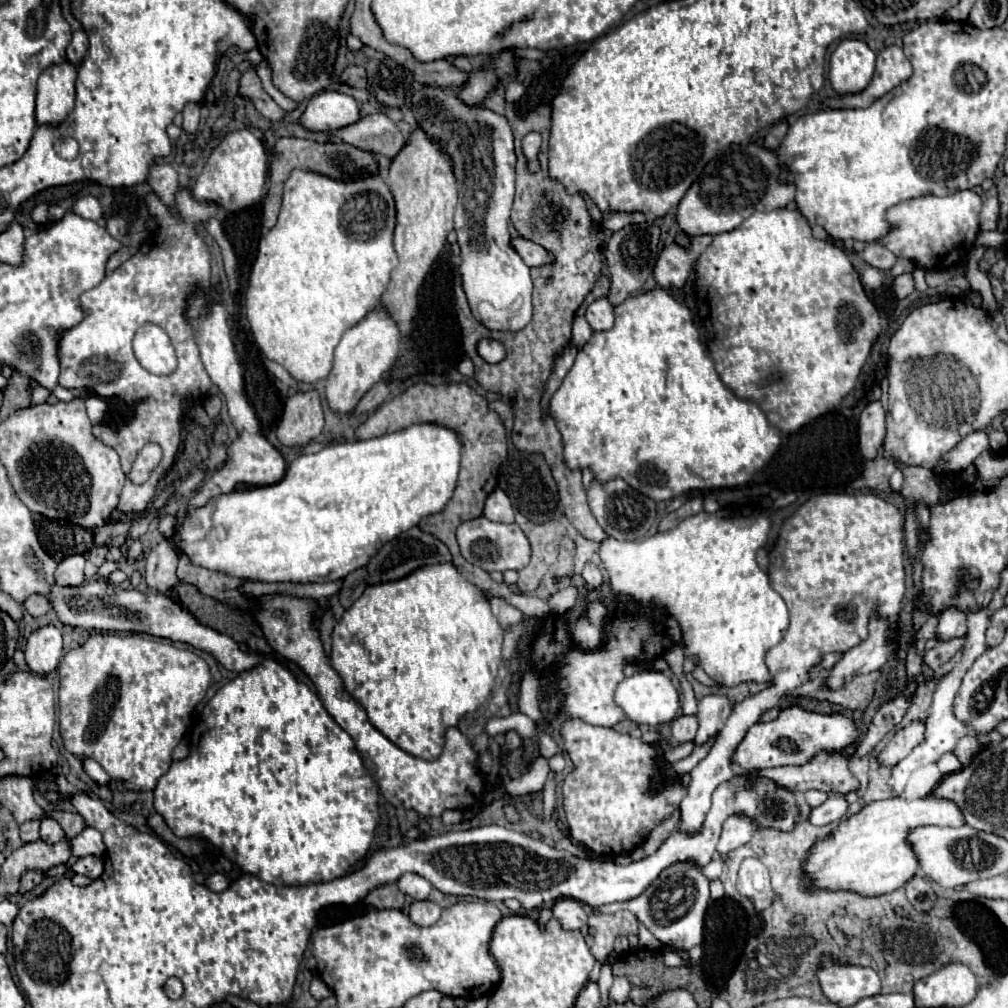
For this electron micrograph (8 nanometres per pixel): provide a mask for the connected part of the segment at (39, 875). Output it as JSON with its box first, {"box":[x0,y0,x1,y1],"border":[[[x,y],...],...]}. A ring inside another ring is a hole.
{"box":[20,871,44,893],"border":[[[26,871],[20,879],[20,893],[32,891],[36,885],[40,885],[44,879],[44,871]]]}

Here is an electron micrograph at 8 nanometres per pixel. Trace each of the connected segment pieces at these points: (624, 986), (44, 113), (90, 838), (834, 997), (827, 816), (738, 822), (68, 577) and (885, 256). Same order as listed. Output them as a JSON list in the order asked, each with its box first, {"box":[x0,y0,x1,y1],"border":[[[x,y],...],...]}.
[{"box":[610,977,630,1001],"border":[[[616,977],[616,979],[614,979],[614,985],[610,987],[610,997],[612,997],[614,1001],[626,1001],[626,999],[628,999],[628,993],[630,993],[630,989],[628,989],[628,979],[626,979],[626,977]]]},{"box":[36,61,78,125],"border":[[[70,61],[48,67],[38,79],[36,121],[56,125],[74,109],[74,81],[78,67]]]},{"box":[72,829,106,857],"border":[[[84,829],[78,837],[72,839],[72,853],[76,857],[86,857],[86,855],[96,855],[96,857],[104,857],[106,853],[106,843],[104,837],[98,829]]]},{"box":[818,957,880,1007],"border":[[[828,957],[822,959],[818,979],[824,995],[832,1003],[842,1007],[850,1007],[864,997],[872,997],[880,993],[880,977],[874,969],[838,965]]]},{"box":[810,797,848,825],"border":[[[830,797],[824,805],[812,809],[810,823],[812,825],[828,825],[838,823],[848,813],[848,801],[844,797]]]},{"box":[716,817,756,855],"border":[[[728,817],[726,823],[724,823],[724,831],[722,831],[722,837],[718,841],[718,847],[716,847],[716,853],[718,855],[726,855],[742,845],[746,845],[752,837],[752,833],[756,831],[754,823],[748,819],[748,817]]]},{"box":[56,555,84,585],"border":[[[70,555],[58,563],[56,581],[60,585],[82,585],[84,583],[84,555]]]},{"box":[862,243,894,269],"border":[[[870,243],[866,245],[864,253],[862,253],[864,261],[876,269],[892,269],[892,263],[894,263],[894,255],[880,243]]]}]

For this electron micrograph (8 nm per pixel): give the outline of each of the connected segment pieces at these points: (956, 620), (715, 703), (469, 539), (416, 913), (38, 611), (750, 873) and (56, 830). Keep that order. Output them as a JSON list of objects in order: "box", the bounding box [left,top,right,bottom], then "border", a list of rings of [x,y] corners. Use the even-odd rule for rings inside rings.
[{"box":[936,609,966,641],"border":[[[948,609],[938,617],[936,639],[938,641],[952,641],[958,637],[966,637],[966,613],[958,609]]]},{"box":[694,695,734,745],"border":[[[706,695],[698,701],[698,733],[694,737],[696,745],[702,745],[708,737],[714,737],[722,731],[728,715],[732,713],[734,703],[726,695]]]},{"box":[456,517,530,571],"border":[[[478,517],[458,527],[456,539],[462,557],[484,571],[508,571],[508,569],[520,571],[530,561],[530,541],[516,523],[494,523],[486,517]]]},{"box":[410,901,440,927],"border":[[[414,901],[410,905],[410,919],[420,927],[430,927],[440,919],[440,907],[432,901]]]},{"box":[24,595,50,617],"border":[[[32,595],[32,597],[28,597],[24,601],[24,607],[26,607],[26,611],[32,617],[40,617],[40,615],[44,615],[50,609],[50,603],[44,603],[44,597],[42,595]]]},{"box":[738,859,774,911],"border":[[[744,859],[738,873],[738,893],[748,897],[756,911],[764,911],[774,901],[768,869],[758,859]]]},{"box":[40,817,64,843],"border":[[[46,817],[46,819],[42,819],[42,825],[40,825],[40,837],[46,843],[54,843],[54,841],[60,841],[64,837],[64,831],[56,819]]]}]

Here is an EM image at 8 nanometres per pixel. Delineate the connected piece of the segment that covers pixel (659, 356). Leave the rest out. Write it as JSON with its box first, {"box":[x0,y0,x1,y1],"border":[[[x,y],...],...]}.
{"box":[550,287,784,501],"border":[[[656,287],[648,293],[640,293],[634,297],[628,297],[622,305],[616,309],[616,323],[610,331],[594,333],[592,339],[580,347],[576,361],[568,375],[564,377],[562,385],[550,399],[550,415],[556,419],[556,425],[562,433],[564,439],[564,461],[570,465],[570,469],[584,469],[590,467],[592,473],[598,477],[598,481],[608,481],[610,477],[622,477],[630,487],[638,489],[640,493],[646,493],[654,501],[666,501],[680,497],[682,493],[688,493],[693,490],[716,490],[728,489],[728,487],[742,487],[752,481],[752,477],[774,457],[778,451],[784,433],[780,427],[772,425],[766,411],[760,407],[760,403],[752,399],[740,399],[732,389],[724,385],[720,379],[714,361],[710,357],[708,347],[700,341],[700,333],[694,327],[692,315],[684,303],[678,303],[672,295],[668,295],[662,287]]]}

